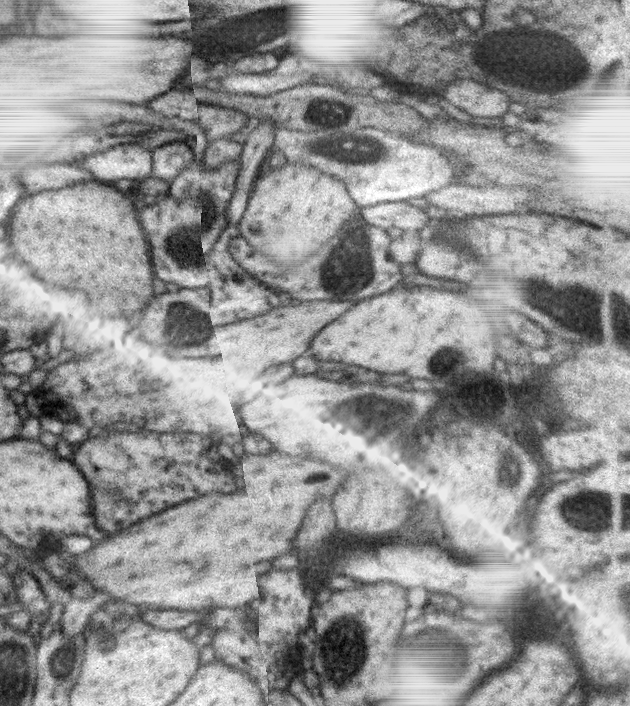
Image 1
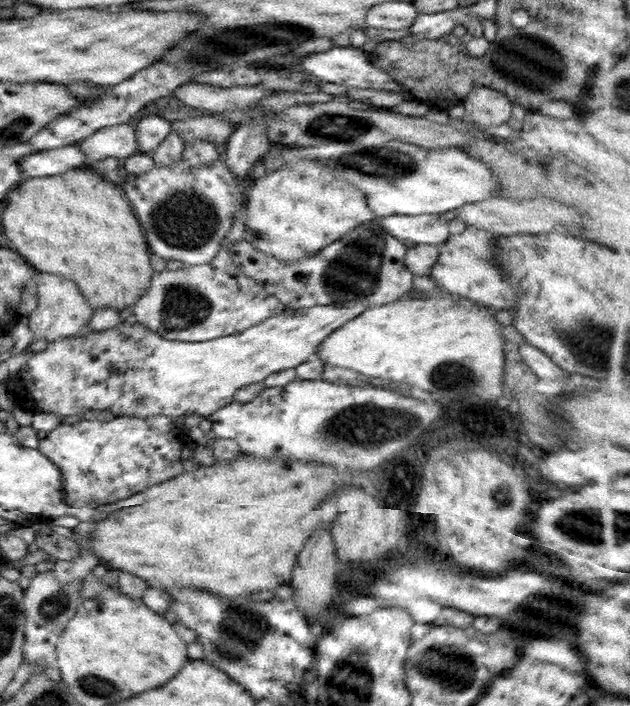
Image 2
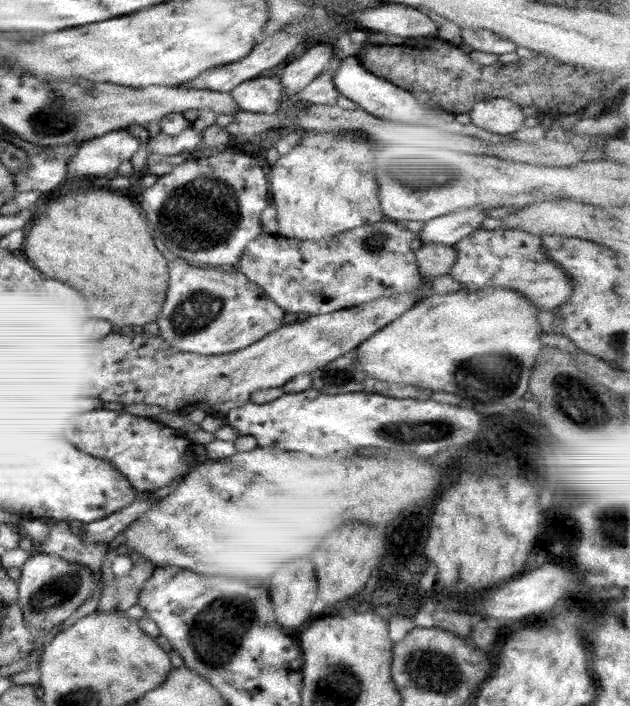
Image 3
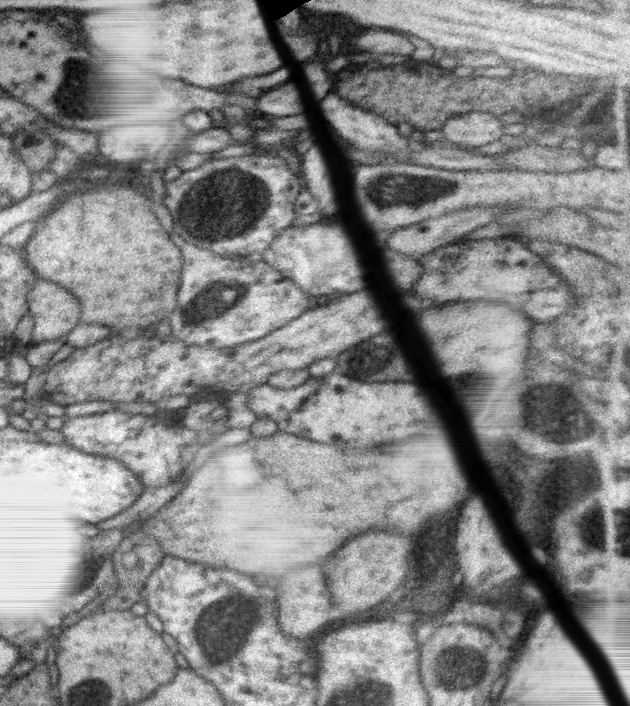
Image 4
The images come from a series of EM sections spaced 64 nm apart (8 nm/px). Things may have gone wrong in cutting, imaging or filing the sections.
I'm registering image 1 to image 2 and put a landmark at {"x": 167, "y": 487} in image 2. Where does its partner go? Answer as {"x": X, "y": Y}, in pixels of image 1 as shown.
{"x": 201, "y": 501}

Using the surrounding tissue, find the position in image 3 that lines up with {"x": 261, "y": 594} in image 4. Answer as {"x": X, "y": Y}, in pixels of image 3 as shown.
{"x": 254, "y": 595}

